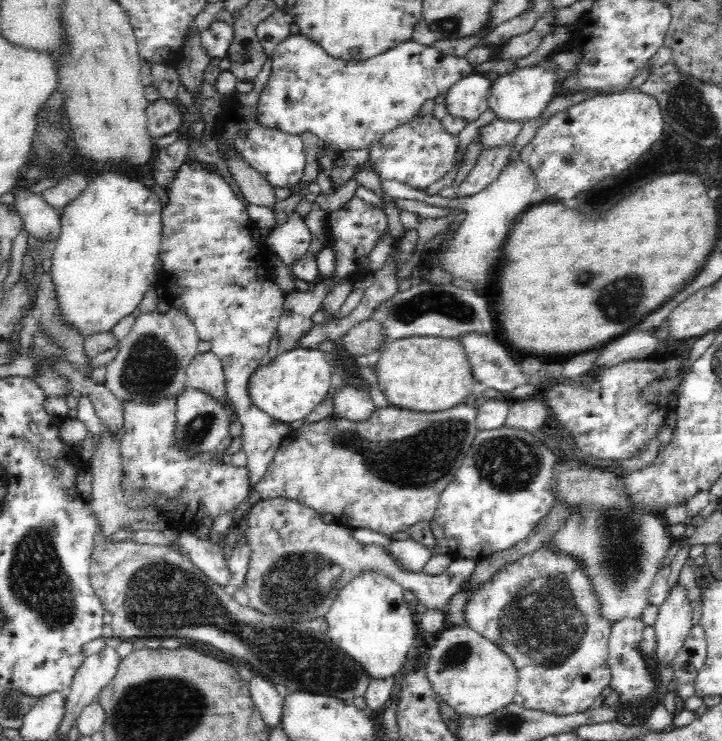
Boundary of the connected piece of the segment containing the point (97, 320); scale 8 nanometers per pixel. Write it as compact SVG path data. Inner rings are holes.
M102 172L102 174L96 174L92 180L89 180L85 189L82 189L81 193L60 211L60 215L61 234L58 236L57 242L50 245L53 251L51 254L52 268L50 269L50 273L54 282L56 297L58 297L60 311L64 315L65 322L76 328L84 336L110 332L112 327L117 322L120 322L122 318L133 314L134 310L138 308L138 305L144 298L144 294L150 288L158 285L159 281L155 279L157 275L155 266L159 262L159 251L162 240L162 204L158 200L158 196L148 186L144 186L136 174L130 174L130 172Z

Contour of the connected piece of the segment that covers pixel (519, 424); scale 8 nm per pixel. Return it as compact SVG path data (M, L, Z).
M538 393L528 399L514 401L509 407L508 416L503 426L514 427L518 430L533 431L542 427L550 420L548 405Z

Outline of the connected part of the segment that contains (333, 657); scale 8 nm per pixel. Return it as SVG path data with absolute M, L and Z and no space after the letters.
M98 536L96 541L93 541L93 551L91 555L92 558L89 568L90 585L92 585L92 588L96 591L98 598L101 599L104 610L108 610L108 612L112 613L110 626L114 638L131 641L138 638L144 640L148 638L160 638L162 640L165 638L190 638L190 640L198 640L198 642L202 642L204 646L209 644L212 648L218 648L218 650L222 650L222 652L226 652L226 654L232 654L232 656L236 656L236 658L242 658L244 662L250 662L250 666L254 668L254 673L262 675L262 677L268 679L273 685L283 684L290 690L310 691L314 694L323 694L324 696L331 696L340 700L350 700L350 703L352 703L354 698L364 696L364 692L366 692L366 688L369 686L369 682L371 681L369 672L362 669L362 666L354 661L350 655L346 655L346 653L342 652L340 647L330 640L326 632L322 634L322 631L312 632L312 630L306 630L306 632L302 634L302 626L306 625L301 621L284 621L277 617L258 612L250 606L240 605L238 602L234 601L232 594L229 593L227 589L222 588L218 583L212 581L211 575L208 576L202 573L190 558L180 555L178 551L174 551L169 545L140 544L134 543L133 541L114 543L108 541L103 536Z

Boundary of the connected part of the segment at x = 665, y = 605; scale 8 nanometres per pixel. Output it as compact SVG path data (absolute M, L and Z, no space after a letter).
M679 582L669 590L668 597L659 606L659 613L653 624L657 638L656 660L660 668L674 662L686 636L695 623L692 603L686 598L686 589Z

